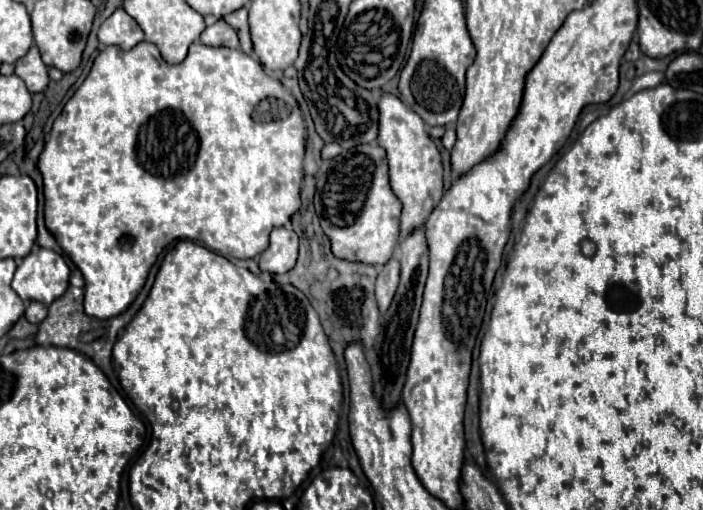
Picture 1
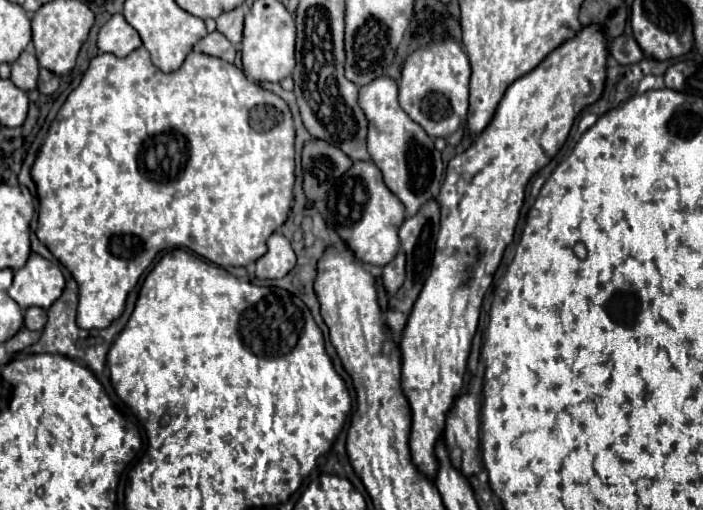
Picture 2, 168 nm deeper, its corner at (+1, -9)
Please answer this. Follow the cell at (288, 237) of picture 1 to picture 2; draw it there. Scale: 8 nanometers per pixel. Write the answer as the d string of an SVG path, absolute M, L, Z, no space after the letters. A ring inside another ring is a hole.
M273 233L267 239L267 253L257 261L257 279L279 279L295 267L295 253L291 241L281 233Z

